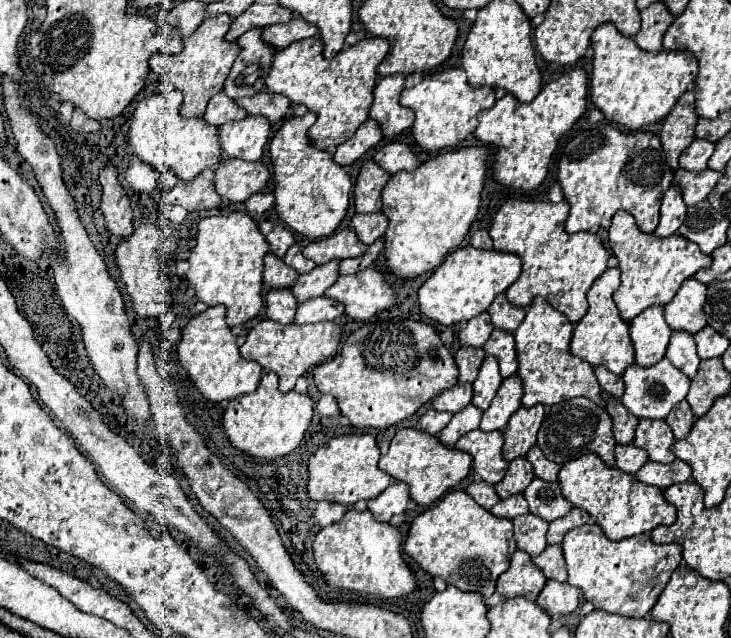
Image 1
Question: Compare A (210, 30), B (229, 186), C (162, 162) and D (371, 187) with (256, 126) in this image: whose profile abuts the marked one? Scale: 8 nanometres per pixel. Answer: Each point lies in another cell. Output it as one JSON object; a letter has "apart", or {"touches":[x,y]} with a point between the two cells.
{"A":"apart","B":{"touches":[240,158]},"C":{"touches":[219,144]},"D":"apart"}

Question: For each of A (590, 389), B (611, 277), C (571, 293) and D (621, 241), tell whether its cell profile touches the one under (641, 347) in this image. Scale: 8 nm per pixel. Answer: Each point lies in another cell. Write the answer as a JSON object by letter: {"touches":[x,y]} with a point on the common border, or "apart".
{"A":"apart","B":{"touches":[632,341]},"C":"apart","D":{"touches":[645,309]}}

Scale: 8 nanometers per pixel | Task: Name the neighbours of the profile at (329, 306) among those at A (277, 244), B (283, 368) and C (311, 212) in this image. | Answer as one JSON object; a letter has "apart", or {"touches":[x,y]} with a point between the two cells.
{"A":"apart","B":{"touches":[314,322]},"C":"apart"}

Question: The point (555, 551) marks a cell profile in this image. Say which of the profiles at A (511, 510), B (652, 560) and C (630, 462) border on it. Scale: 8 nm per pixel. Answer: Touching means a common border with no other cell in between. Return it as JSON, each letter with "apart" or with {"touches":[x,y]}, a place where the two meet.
{"A":"apart","B":{"touches":[565,562]},"C":"apart"}

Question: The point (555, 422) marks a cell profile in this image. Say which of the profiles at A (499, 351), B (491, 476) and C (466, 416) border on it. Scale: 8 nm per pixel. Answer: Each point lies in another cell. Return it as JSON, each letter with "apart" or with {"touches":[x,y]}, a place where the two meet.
{"A":"apart","B":"apart","C":"apart"}

